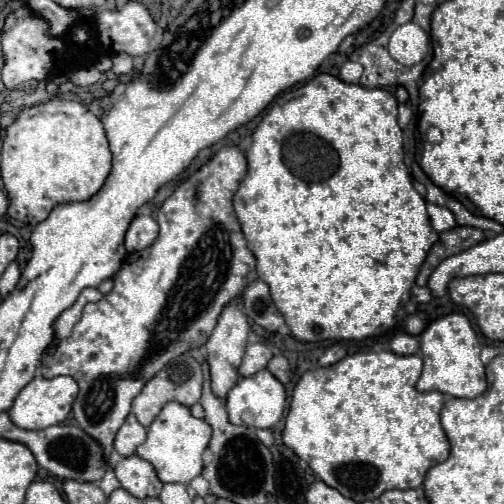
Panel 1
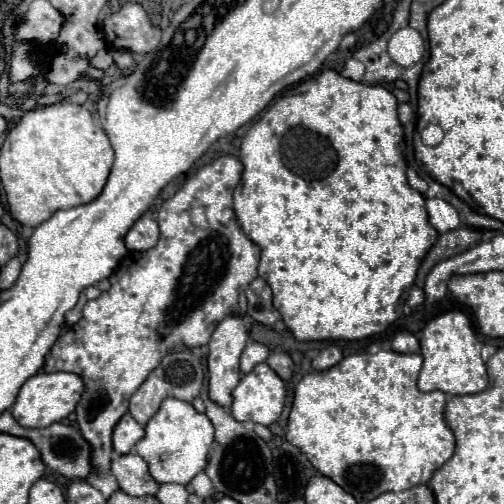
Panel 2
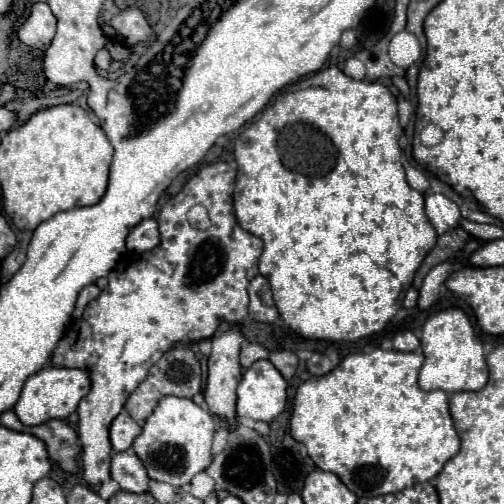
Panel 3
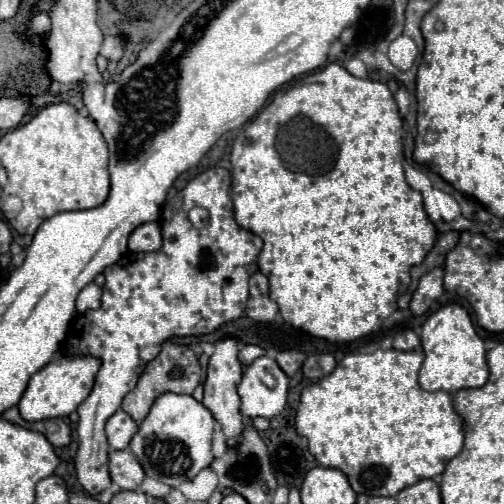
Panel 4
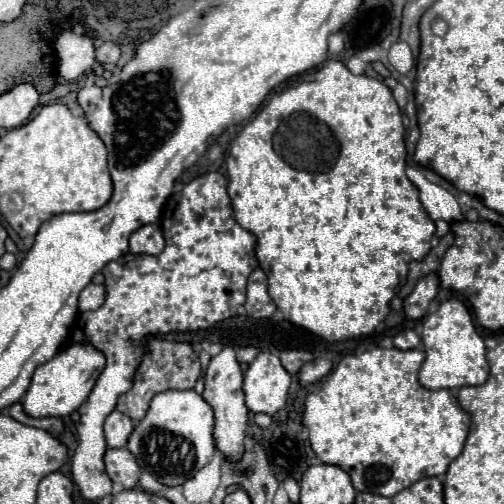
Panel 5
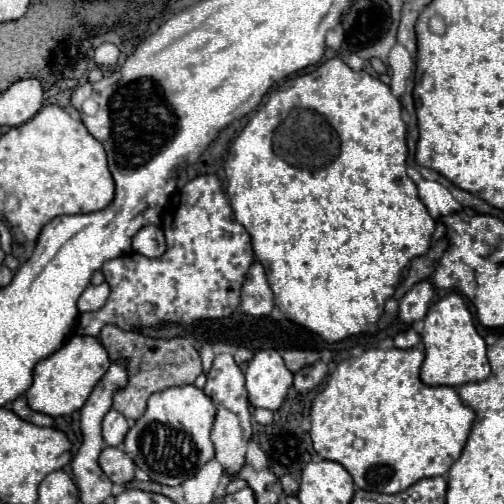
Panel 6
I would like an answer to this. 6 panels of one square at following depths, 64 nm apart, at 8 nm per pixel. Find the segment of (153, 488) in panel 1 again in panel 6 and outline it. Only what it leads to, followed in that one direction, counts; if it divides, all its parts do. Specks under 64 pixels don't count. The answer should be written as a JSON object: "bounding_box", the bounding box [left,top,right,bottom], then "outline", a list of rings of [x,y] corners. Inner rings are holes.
{"bounding_box":[100,446,136,484],"outline":[[[106,446],[100,454],[100,468],[114,484],[130,484],[134,480],[136,464],[122,448]]]}

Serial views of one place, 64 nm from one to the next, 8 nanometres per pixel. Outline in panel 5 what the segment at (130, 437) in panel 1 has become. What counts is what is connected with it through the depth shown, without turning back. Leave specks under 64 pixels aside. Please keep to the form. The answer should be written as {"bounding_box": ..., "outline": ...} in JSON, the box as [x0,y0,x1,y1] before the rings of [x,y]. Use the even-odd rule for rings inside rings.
{"bounding_box":[104,410,132,448],"outline":[[[114,410],[106,422],[104,422],[104,432],[106,432],[106,442],[110,448],[124,448],[128,442],[128,436],[132,434],[132,420],[124,414]]]}

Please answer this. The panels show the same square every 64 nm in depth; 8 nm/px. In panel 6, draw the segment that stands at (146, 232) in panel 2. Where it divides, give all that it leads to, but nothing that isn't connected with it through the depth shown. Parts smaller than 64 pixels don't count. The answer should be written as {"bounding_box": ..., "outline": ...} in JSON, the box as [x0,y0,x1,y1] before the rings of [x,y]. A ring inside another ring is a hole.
{"bounding_box":[132,226,166,258],"outline":[[[145,226],[132,238],[132,250],[148,258],[158,258],[166,250],[166,240],[161,227]]]}

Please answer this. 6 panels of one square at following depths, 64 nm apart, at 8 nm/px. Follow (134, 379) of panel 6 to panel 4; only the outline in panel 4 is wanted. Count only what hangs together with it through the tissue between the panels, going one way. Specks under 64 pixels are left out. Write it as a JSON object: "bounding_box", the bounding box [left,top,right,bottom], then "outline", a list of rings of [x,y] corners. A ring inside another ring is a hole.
{"bounding_box":[122,342,202,424],"outline":[[[166,342],[162,346],[162,352],[158,354],[156,360],[152,360],[144,374],[140,376],[136,388],[132,392],[126,394],[126,398],[122,400],[122,410],[128,412],[138,424],[146,418],[146,414],[150,412],[152,408],[152,402],[166,394],[166,392],[174,392],[174,394],[192,394],[194,388],[200,384],[200,378],[202,378],[202,372],[200,372],[200,364],[198,364],[198,358],[196,354],[188,348],[188,346],[180,346],[180,344],[172,344],[172,342]]]}

